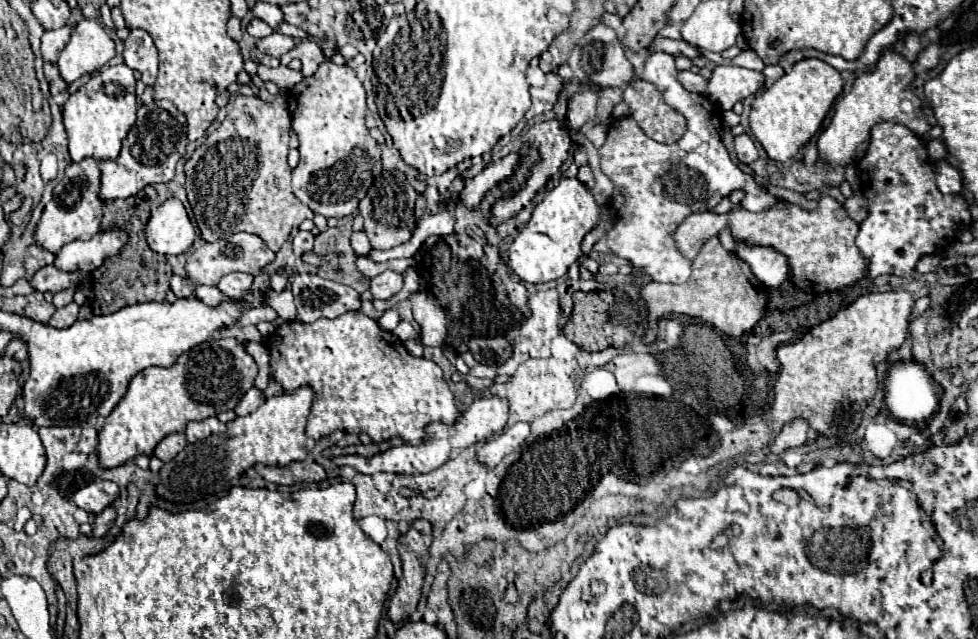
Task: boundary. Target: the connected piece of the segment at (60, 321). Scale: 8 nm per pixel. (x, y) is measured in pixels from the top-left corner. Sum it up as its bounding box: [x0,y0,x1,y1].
[48,303,78,329]

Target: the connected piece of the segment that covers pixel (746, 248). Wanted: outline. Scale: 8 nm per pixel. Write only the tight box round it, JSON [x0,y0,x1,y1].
[736,245,790,287]

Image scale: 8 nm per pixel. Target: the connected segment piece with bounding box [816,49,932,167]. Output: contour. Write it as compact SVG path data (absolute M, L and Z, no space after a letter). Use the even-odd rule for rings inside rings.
M884 49L880 53L880 59L876 61L876 67L872 71L860 73L856 77L852 91L838 99L838 103L834 105L834 115L830 119L830 125L818 137L816 145L818 145L818 151L824 155L824 161L834 163L834 165L842 165L842 167L854 165L864 155L862 149L866 149L860 145L868 143L870 127L876 125L878 121L894 121L894 123L906 125L924 141L932 139L928 135L928 131L932 127L924 119L918 95L912 91L912 81L914 81L914 67L912 65L914 65L912 61L908 61L904 55L896 53L894 49ZM906 99L914 105L914 109L910 113L900 109L900 103Z

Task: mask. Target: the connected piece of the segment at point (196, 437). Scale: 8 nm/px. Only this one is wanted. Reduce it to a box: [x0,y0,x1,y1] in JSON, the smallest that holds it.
[184,417,226,443]

